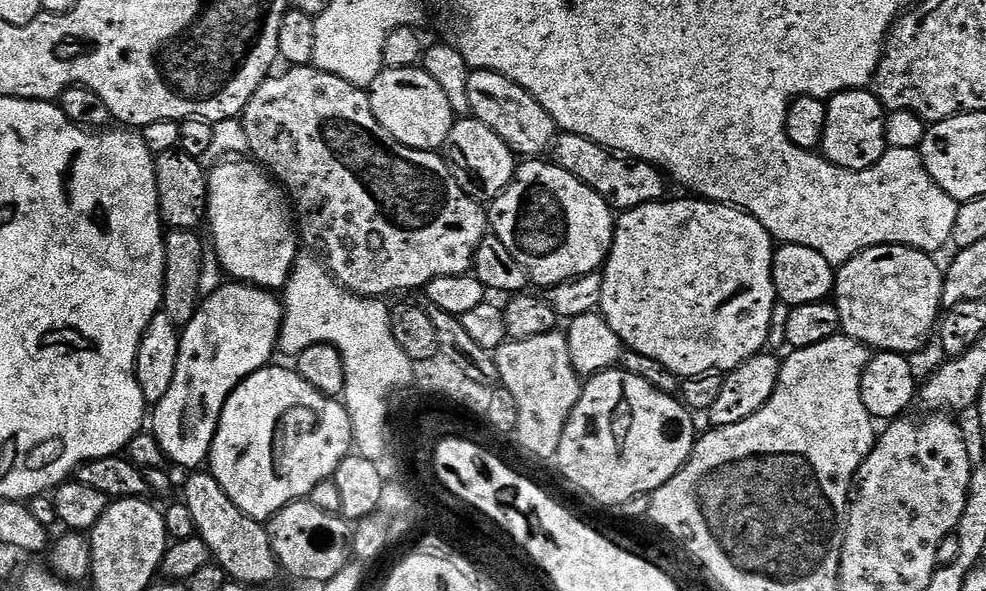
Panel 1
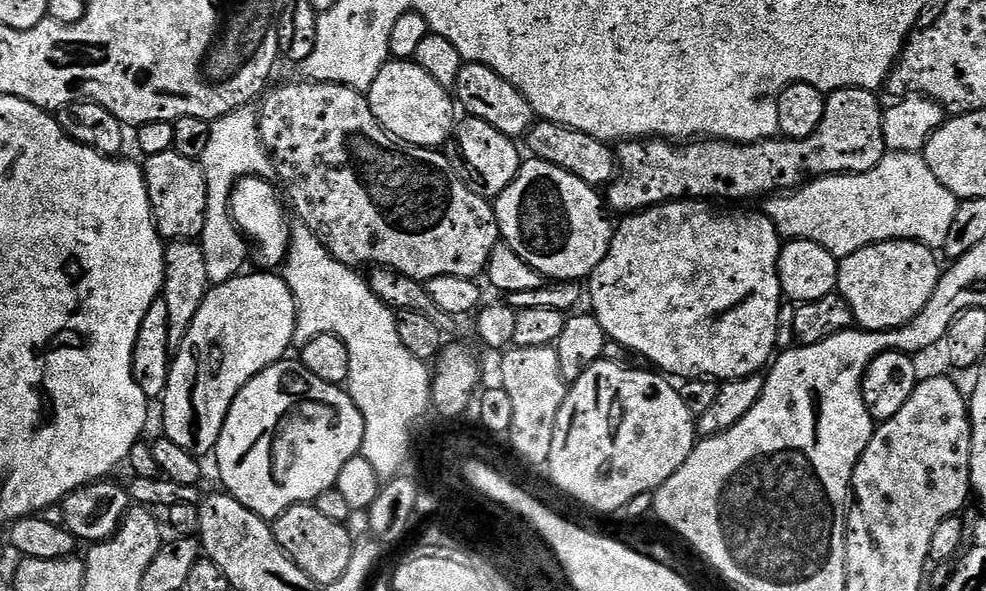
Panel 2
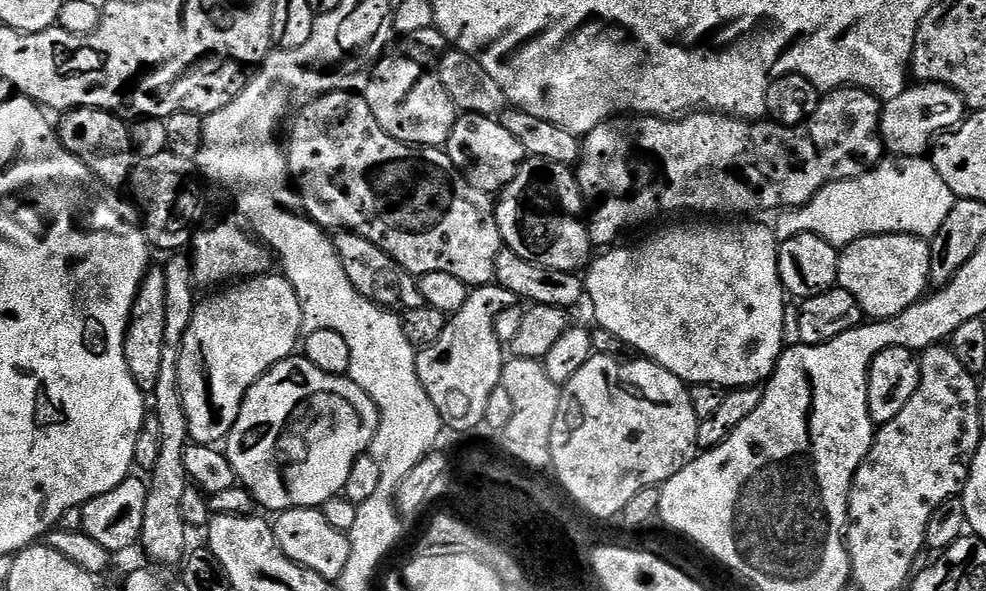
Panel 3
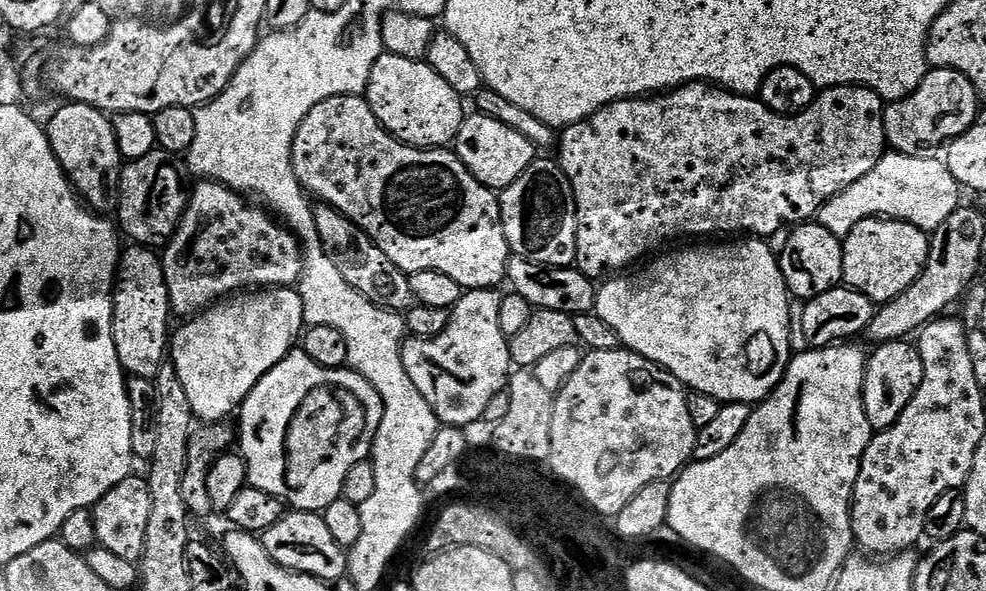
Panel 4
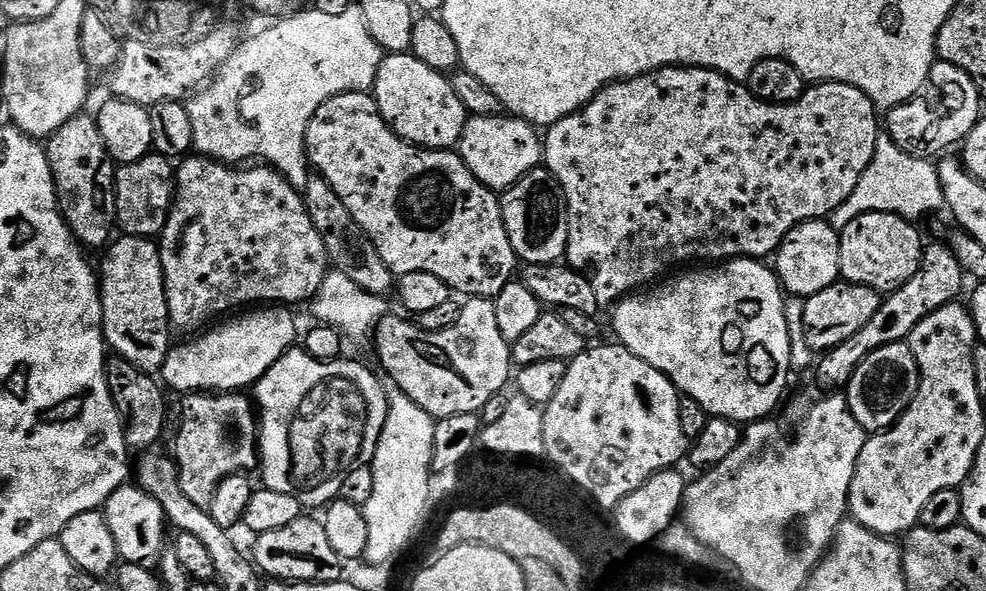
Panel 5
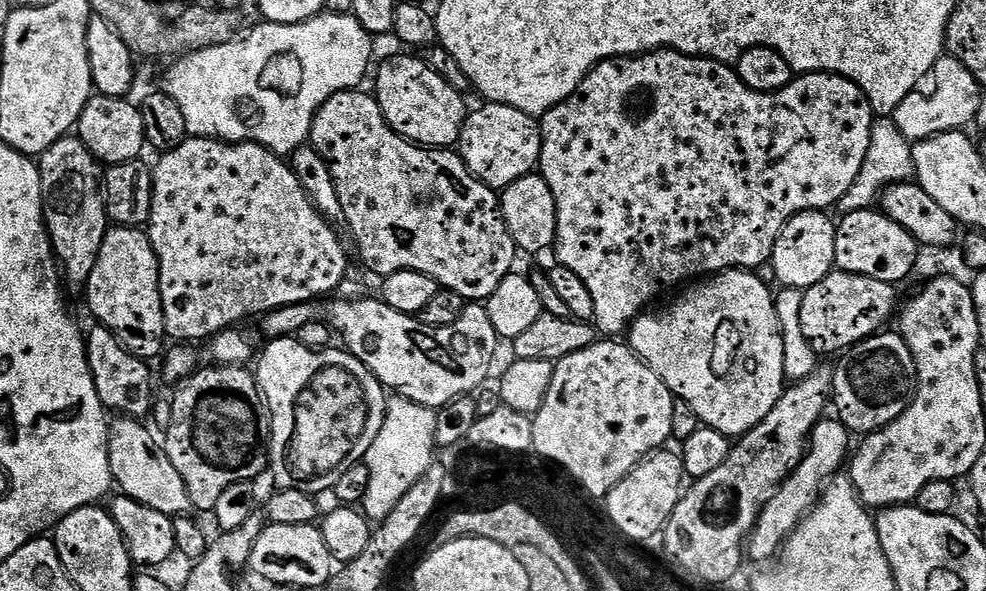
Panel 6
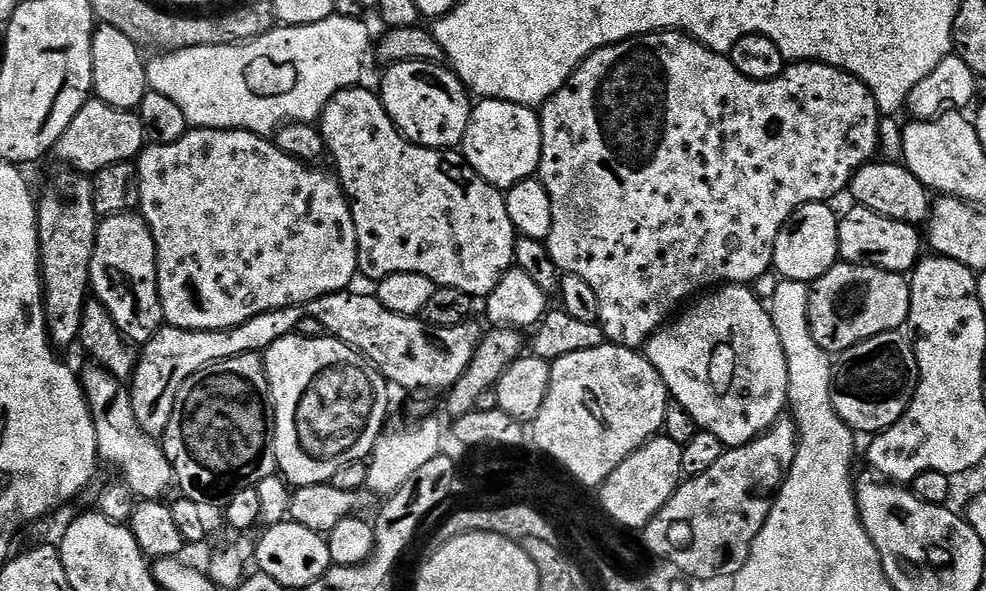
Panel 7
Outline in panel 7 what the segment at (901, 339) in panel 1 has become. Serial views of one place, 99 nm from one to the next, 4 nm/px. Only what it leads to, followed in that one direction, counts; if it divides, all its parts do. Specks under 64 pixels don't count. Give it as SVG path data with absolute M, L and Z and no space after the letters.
M852 206L848 213L839 217L840 229L838 230L838 242L840 243L840 260L846 264L865 264L882 270L899 272L901 274L911 273L921 259L920 244L922 248L922 236L918 233L917 225L907 224L905 220L886 218L882 214L874 214L874 210L866 210L859 206Z

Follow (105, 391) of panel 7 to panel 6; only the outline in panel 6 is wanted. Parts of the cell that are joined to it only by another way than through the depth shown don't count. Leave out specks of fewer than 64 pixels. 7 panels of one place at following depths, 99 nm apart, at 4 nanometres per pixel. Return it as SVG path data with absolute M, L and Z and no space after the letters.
M116 418L108 429L110 470L115 487L121 493L170 517L187 516L193 511L192 499L182 482L182 474L174 470L174 462L166 454L163 443L152 437L146 423L139 419Z

